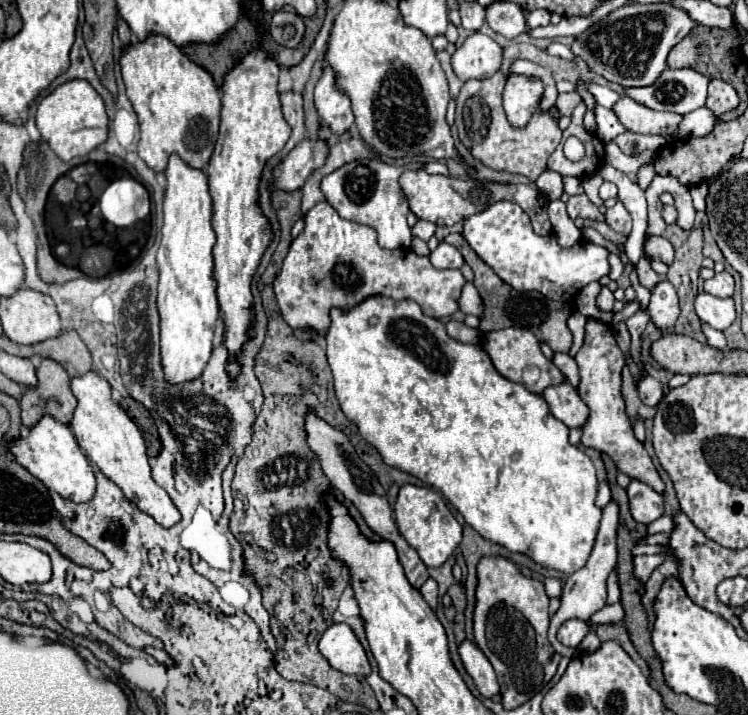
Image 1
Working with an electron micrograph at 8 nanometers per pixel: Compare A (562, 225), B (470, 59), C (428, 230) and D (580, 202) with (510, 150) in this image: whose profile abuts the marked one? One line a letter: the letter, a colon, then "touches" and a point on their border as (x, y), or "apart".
A: apart
B: touches (481, 79)
C: apart
D: apart

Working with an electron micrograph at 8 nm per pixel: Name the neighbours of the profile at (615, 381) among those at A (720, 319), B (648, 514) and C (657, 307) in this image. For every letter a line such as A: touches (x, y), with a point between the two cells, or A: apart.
A: apart
B: touches (647, 485)
C: apart

